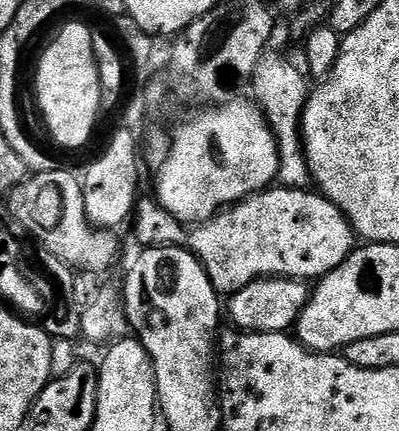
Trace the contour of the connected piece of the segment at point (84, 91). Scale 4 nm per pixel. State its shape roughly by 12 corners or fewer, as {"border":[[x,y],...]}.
{"border":[[92,26],[47,45],[35,97],[51,137],[79,149],[101,121]]}

